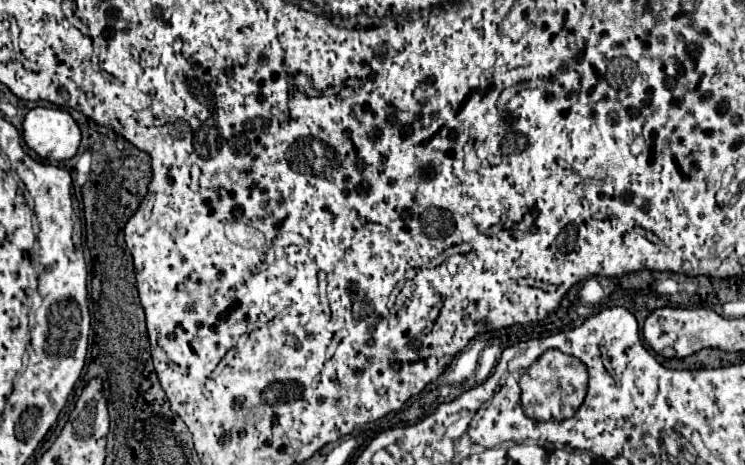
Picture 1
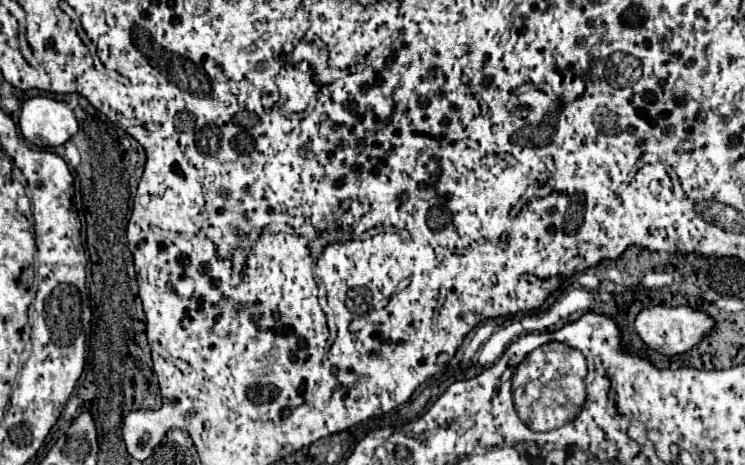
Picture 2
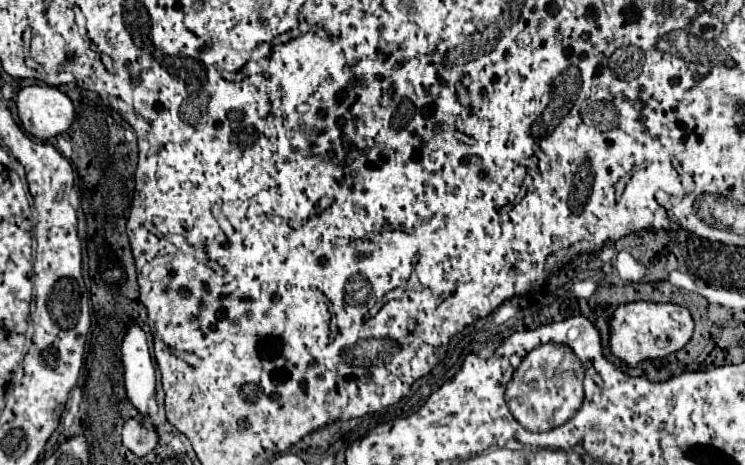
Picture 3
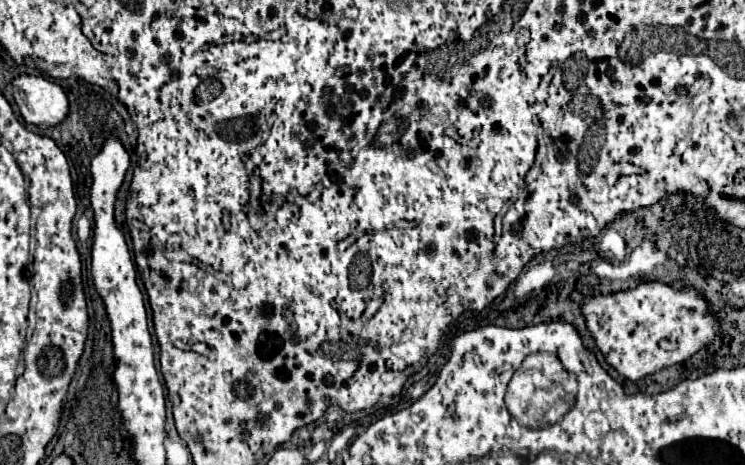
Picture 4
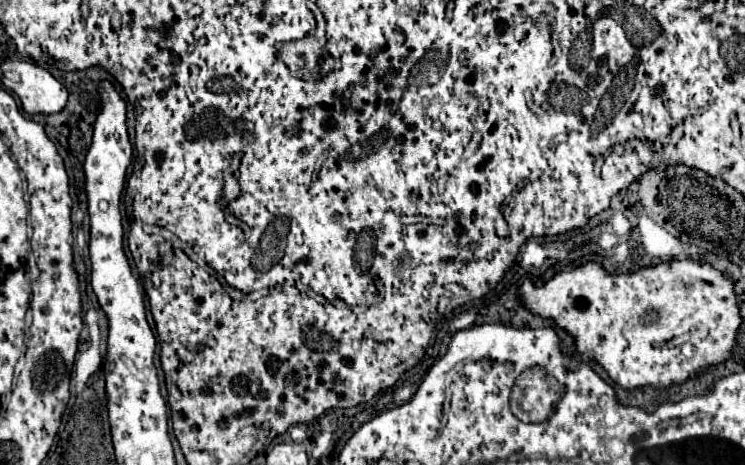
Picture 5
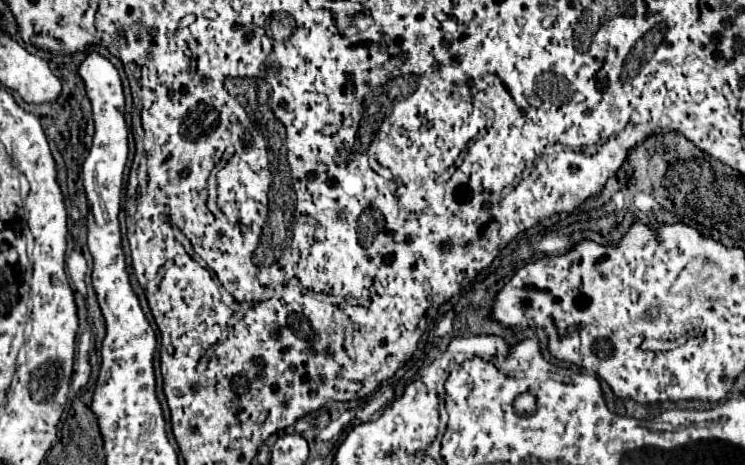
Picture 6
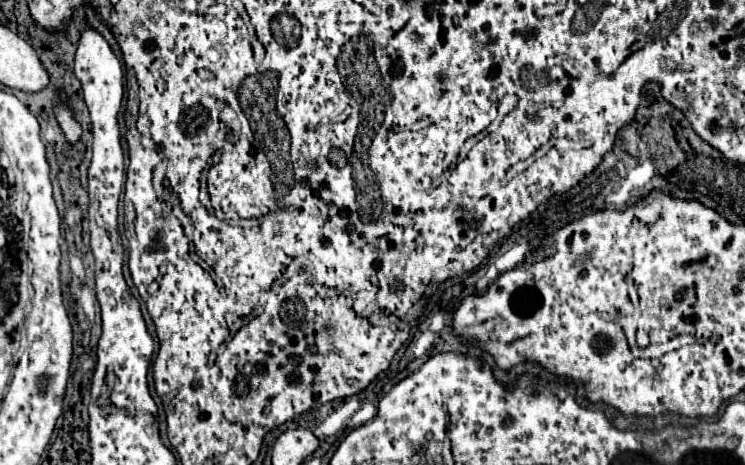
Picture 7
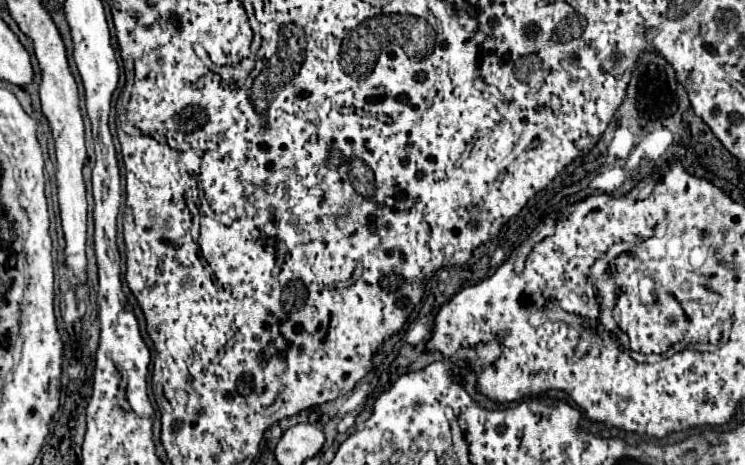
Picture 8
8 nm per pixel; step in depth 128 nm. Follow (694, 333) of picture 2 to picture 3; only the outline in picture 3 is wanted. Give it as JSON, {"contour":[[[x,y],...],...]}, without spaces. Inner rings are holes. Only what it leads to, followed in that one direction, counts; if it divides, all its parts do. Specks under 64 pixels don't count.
{"contour":[[[640,300],[640,302],[620,304],[610,316],[608,328],[610,328],[610,352],[616,358],[624,360],[628,366],[638,366],[644,360],[664,358],[684,348],[692,338],[694,322],[690,312],[678,304]]]}

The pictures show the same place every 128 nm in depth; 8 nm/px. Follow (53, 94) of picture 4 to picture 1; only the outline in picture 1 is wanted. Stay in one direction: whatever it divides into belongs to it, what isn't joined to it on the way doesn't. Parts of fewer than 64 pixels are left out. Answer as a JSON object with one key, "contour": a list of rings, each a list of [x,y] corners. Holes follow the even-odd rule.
{"contour":[[[36,106],[28,110],[22,124],[22,136],[40,158],[68,160],[80,144],[80,128],[64,108]]]}

